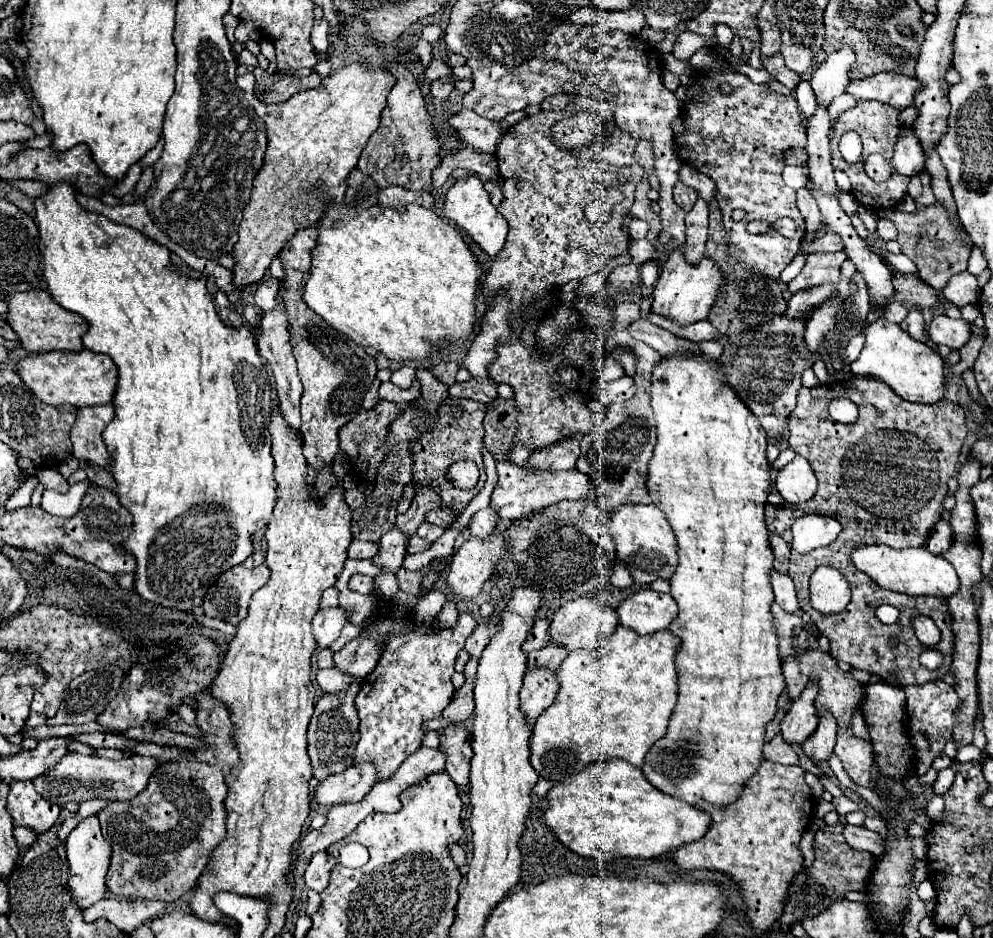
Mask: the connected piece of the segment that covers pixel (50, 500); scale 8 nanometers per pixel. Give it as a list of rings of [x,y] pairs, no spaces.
[[[86,479],[78,484],[70,486],[68,494],[58,494],[58,492],[44,492],[42,496],[42,508],[52,514],[52,516],[62,516],[62,518],[72,518],[80,510],[80,502],[84,498],[88,486],[93,484]]]

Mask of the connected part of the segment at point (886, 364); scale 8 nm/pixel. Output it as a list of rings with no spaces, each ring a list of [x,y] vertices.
[[[878,318],[864,326],[864,350],[858,360],[852,362],[852,374],[860,378],[876,378],[888,384],[900,398],[910,402],[932,404],[944,398],[944,360],[940,354],[928,344],[914,340],[908,332],[904,332],[898,324],[888,322],[886,318]]]

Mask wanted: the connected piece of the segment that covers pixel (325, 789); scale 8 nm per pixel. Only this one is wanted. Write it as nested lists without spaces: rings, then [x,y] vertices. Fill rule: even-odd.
[[[368,762],[354,764],[340,774],[332,774],[326,780],[322,780],[320,784],[315,777],[309,780],[312,798],[318,806],[360,802],[374,784],[376,784],[376,770]]]

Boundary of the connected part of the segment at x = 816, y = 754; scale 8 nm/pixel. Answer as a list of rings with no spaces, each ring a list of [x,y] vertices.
[[[822,712],[822,718],[820,718],[820,722],[818,722],[818,728],[816,728],[814,734],[802,744],[804,754],[810,756],[814,762],[828,760],[828,756],[832,754],[834,744],[836,744],[836,730],[838,730],[836,718],[834,718],[830,712]]]

